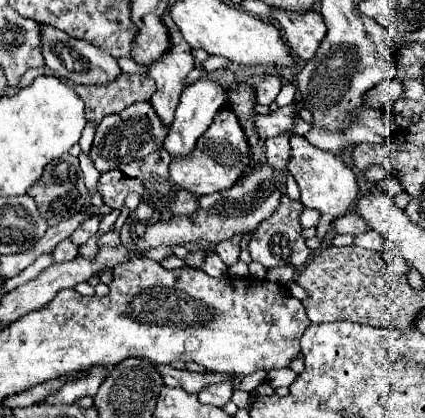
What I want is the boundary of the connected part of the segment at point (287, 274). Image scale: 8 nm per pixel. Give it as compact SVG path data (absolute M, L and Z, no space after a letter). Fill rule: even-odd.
M282 266L282 268L270 268L266 272L266 280L270 282L278 282L278 284L288 284L294 278L296 270L290 266Z

